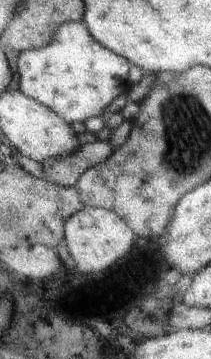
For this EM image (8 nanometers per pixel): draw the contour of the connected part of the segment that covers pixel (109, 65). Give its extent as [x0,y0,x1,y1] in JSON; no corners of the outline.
[17,20,131,124]

